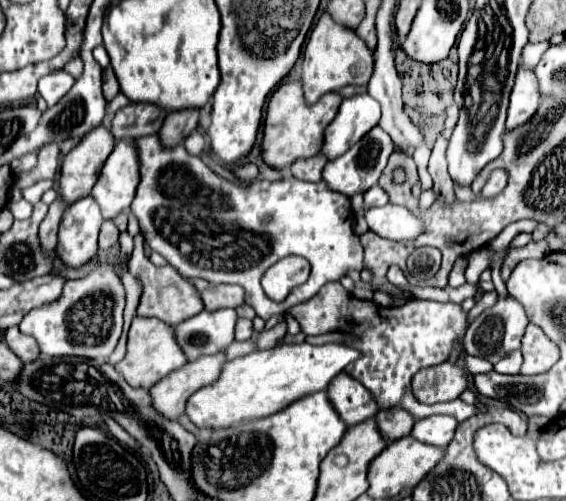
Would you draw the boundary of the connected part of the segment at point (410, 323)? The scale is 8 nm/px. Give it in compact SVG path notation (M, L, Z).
M327 282L317 292L317 296L313 296L313 300L289 308L287 314L291 314L301 324L301 330L305 334L327 334L327 332L345 330L345 334L353 336L353 340L349 340L347 344L357 346L357 350L361 350L361 358L357 358L357 362L353 362L353 366L347 366L345 372L349 372L357 382L361 382L373 394L379 408L401 406L403 410L409 410L409 414L413 414L413 418L417 418L417 420L427 418L431 414L443 414L445 412L445 414L453 414L453 416L457 414L457 420L463 422L465 418L475 414L475 406L469 406L469 404L457 404L455 408L423 406L413 398L413 392L411 392L411 378L421 368L445 362L449 358L451 350L453 350L453 340L457 340L465 334L467 314L461 310L459 304L441 304L441 302L433 302L433 300L415 300L415 302L407 302L405 306L385 308L385 306L375 304L373 300L365 302L361 298L353 298L353 294L347 294L347 290L339 282Z

